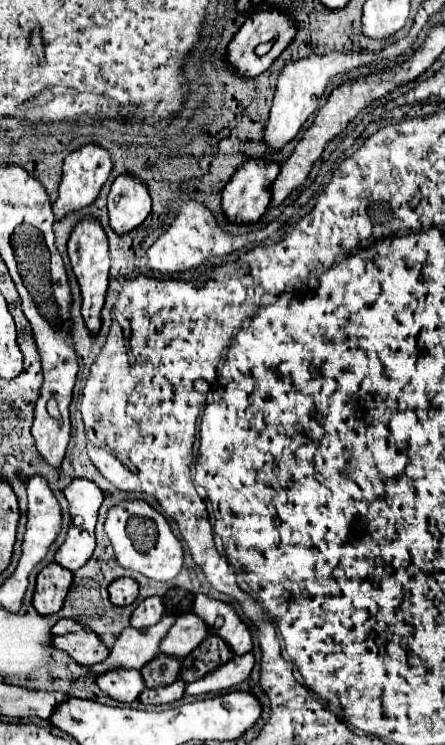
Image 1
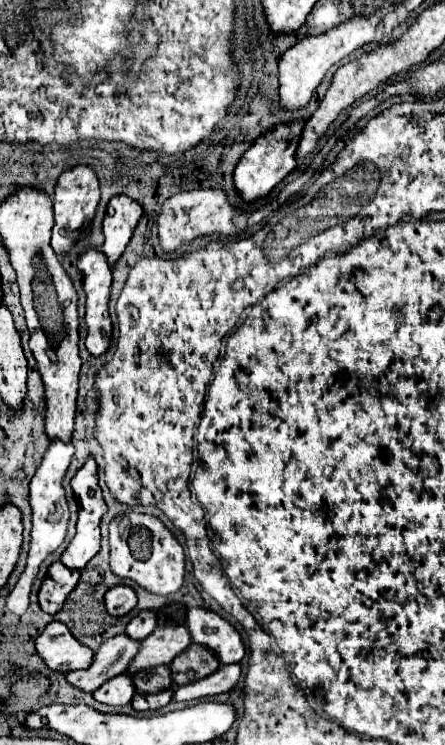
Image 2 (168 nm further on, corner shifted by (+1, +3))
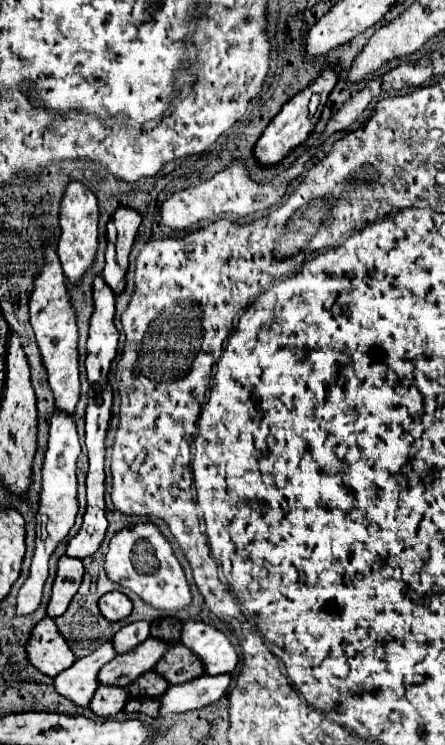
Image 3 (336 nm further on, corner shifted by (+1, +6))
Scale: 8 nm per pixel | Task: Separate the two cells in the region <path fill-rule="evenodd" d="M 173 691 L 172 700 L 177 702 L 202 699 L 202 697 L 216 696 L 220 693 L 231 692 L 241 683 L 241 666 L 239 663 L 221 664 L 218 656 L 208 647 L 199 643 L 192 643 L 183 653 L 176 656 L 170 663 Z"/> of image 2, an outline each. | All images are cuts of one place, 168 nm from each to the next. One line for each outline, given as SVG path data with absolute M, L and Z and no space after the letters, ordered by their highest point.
M192 643L170 663L170 672L175 686L183 686L207 678L221 666L218 656L208 647Z
M239 663L221 664L220 668L207 678L199 679L183 686L173 686L172 700L177 702L202 699L231 692L241 683L241 666Z

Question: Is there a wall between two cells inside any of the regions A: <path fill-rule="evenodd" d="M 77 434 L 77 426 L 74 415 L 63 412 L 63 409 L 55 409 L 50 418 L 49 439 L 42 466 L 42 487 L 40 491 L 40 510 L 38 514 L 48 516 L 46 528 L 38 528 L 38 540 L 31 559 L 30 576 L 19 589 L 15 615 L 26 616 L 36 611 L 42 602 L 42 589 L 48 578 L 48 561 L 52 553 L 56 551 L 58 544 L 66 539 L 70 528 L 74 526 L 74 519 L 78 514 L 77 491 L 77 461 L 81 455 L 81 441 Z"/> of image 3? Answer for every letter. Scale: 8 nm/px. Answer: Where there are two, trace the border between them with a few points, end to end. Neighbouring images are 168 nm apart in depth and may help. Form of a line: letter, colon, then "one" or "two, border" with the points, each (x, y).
A: one

